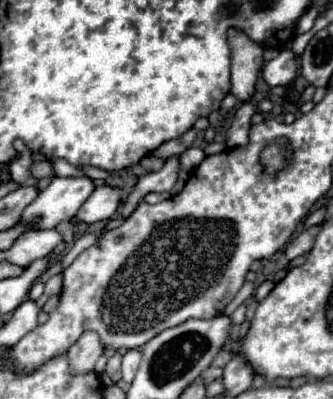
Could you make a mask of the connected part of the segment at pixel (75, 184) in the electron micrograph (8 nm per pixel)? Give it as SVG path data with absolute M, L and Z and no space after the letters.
M87 176L81 178L53 178L53 182L41 190L35 202L31 202L21 222L33 222L35 230L55 228L63 220L77 216L79 208L95 190L95 182Z

